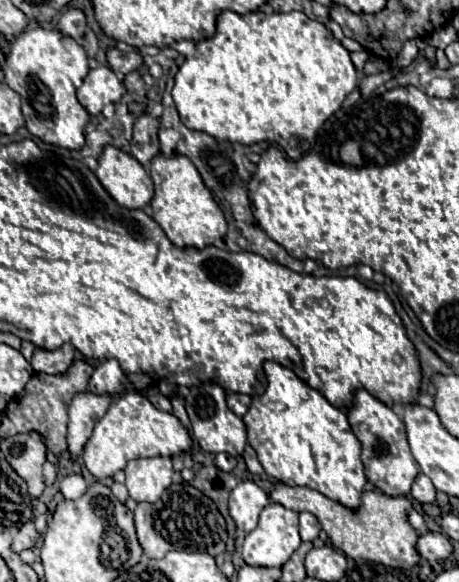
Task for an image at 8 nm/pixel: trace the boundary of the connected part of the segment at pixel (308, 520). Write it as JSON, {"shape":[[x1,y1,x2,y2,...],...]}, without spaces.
{"shape":[[300,513,300,537,302,541,314,541,320,533,320,523,312,513]]}

